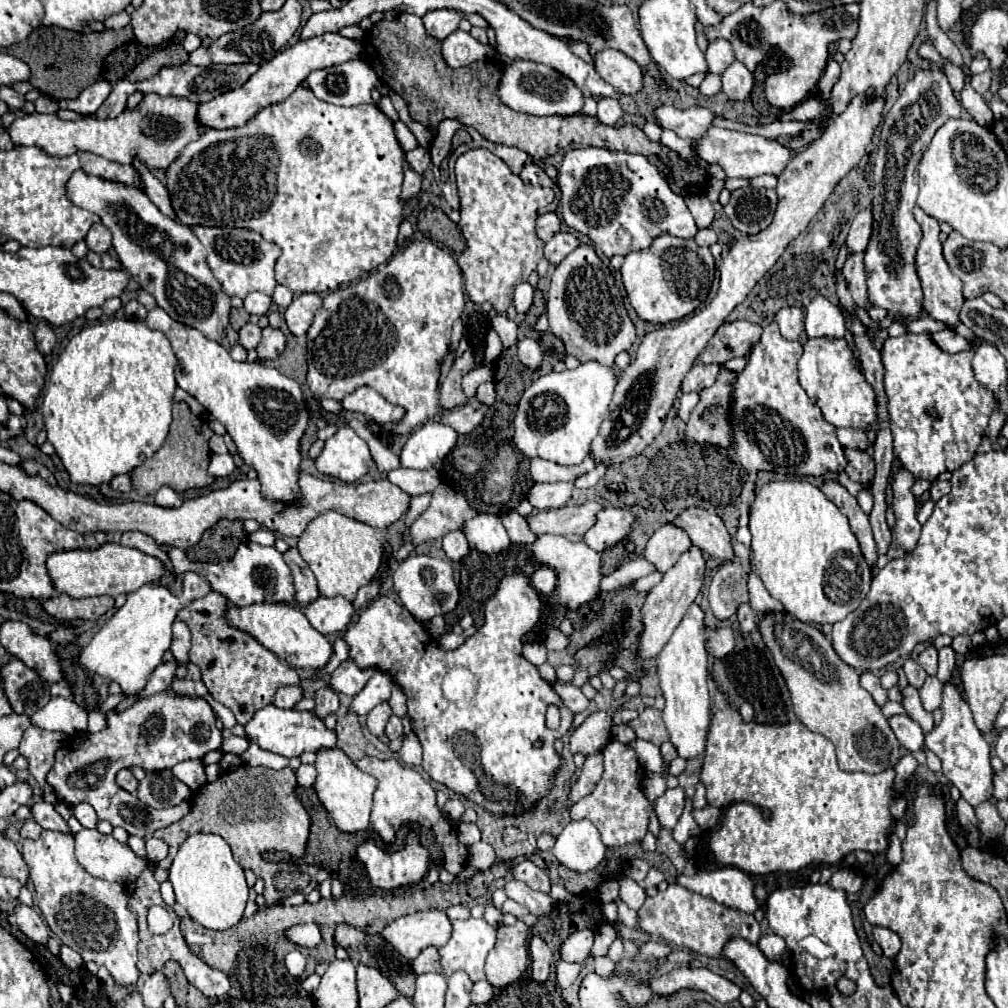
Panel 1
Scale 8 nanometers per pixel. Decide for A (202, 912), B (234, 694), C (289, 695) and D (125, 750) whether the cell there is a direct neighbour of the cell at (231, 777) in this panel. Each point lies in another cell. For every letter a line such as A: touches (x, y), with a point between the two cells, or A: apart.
A: touches (209, 833)
B: apart
C: apart
D: touches (173, 821)

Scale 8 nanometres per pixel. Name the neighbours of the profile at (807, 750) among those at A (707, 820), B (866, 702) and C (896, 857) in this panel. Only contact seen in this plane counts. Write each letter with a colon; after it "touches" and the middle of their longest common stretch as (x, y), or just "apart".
A: touches (719, 808)
B: touches (835, 753)
C: touches (888, 842)

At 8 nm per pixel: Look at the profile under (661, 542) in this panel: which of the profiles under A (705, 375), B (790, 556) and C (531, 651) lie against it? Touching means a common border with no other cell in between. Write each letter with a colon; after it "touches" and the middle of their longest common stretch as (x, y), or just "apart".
A: apart
B: apart
C: apart

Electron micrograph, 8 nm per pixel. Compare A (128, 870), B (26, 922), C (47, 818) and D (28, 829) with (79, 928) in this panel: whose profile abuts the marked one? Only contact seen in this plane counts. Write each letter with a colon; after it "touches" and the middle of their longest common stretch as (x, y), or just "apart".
A: touches (86, 870)
B: touches (45, 923)
C: touches (56, 830)
D: touches (36, 838)

